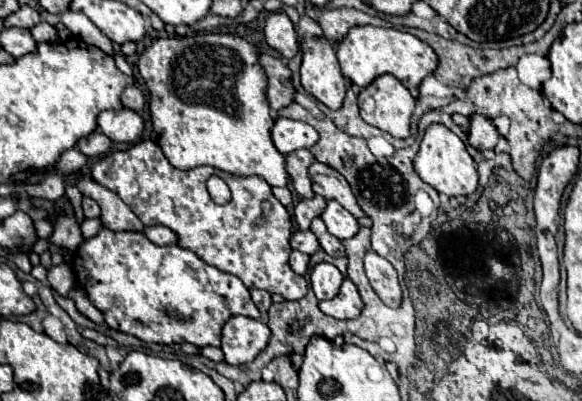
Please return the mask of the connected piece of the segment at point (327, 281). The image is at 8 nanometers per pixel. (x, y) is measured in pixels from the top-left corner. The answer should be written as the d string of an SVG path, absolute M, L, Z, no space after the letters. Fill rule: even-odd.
M328 262L316 264L310 272L312 290L314 290L318 300L334 298L338 294L338 288L340 288L342 280L344 280L344 276L340 274L340 270L334 264L328 264Z

